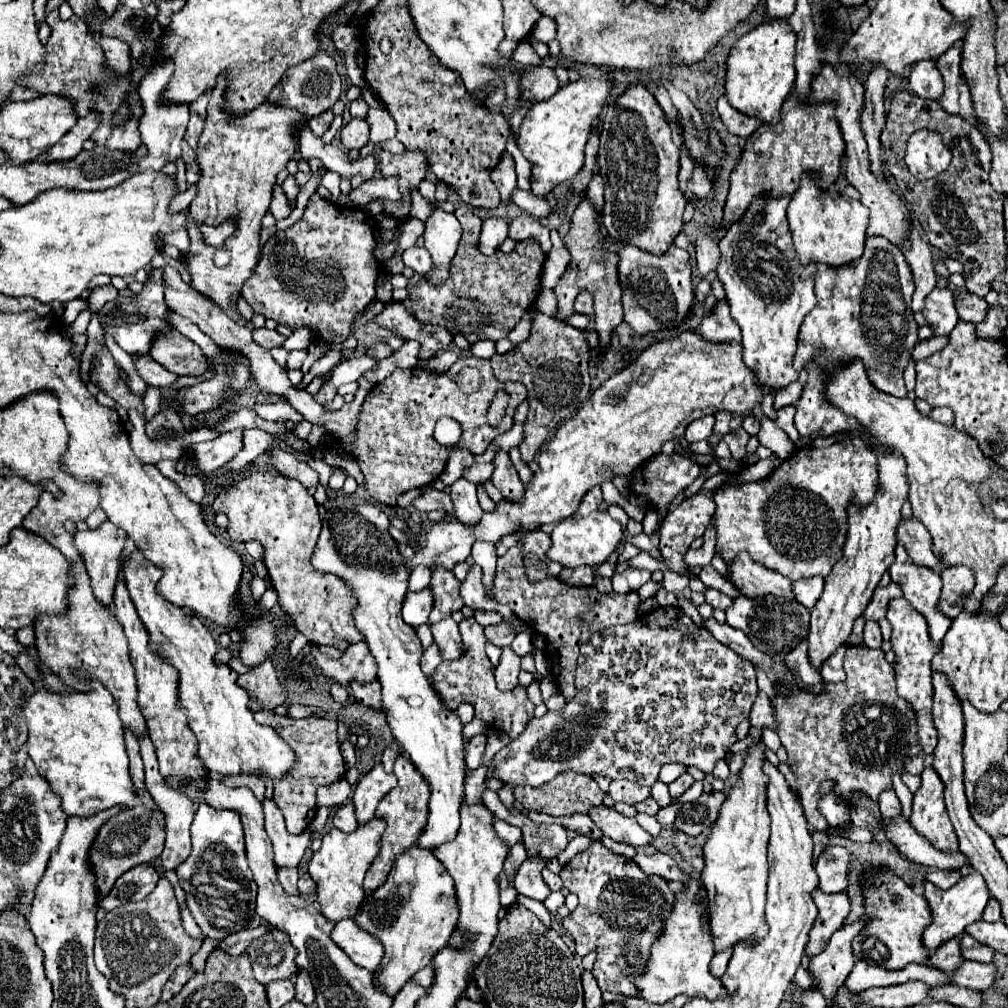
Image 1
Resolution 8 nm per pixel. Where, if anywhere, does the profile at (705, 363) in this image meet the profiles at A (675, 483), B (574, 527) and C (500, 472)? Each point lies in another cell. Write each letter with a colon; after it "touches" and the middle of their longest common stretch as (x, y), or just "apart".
A: touches (644, 462)
B: touches (578, 505)
C: touches (516, 499)

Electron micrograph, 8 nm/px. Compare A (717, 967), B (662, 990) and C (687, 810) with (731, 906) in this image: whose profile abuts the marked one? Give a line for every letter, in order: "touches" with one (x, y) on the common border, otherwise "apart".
A: touches (723, 950)
B: touches (709, 925)
C: touches (717, 815)

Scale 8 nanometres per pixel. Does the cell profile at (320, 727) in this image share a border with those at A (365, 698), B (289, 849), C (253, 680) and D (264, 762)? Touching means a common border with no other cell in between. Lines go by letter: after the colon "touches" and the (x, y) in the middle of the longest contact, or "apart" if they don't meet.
A: apart
B: touches (284, 820)
C: touches (264, 710)
D: touches (283, 740)

